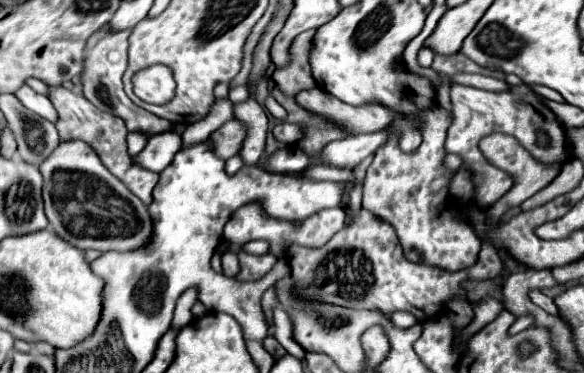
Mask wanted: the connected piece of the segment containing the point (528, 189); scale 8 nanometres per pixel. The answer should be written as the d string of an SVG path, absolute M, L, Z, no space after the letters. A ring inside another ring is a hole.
M492 134L492 136L484 138L484 140L480 142L480 150L482 150L482 154L484 154L490 162L494 162L498 168L502 168L504 172L508 172L508 174L514 178L514 186L512 186L498 202L494 202L494 206L490 206L490 210L486 212L486 218L488 218L490 222L494 222L494 224L500 222L502 216L504 216L510 208L522 204L522 202L524 202L526 198L530 198L534 192L538 192L538 190L542 190L544 186L548 186L548 182L554 180L556 174L558 174L558 170L548 170L548 172L546 172L544 166L538 166L538 162L534 162L534 158L530 158L530 154L528 154L526 150L522 150L522 146L518 146L518 142L514 142L514 138L504 136L504 134Z

